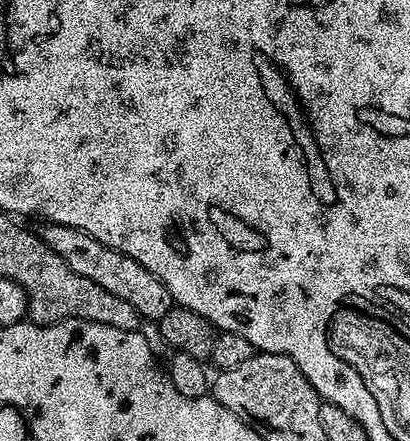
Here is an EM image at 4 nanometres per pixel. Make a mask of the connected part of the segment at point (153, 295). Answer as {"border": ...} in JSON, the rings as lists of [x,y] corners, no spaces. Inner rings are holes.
{"border":[[[46,222],[43,225],[43,228],[40,228],[40,235],[44,243],[52,250],[56,250],[56,254],[60,254],[60,258],[64,258],[64,262],[68,262],[72,270],[76,270],[76,274],[84,274],[84,278],[92,278],[96,286],[104,286],[104,290],[124,298],[124,302],[130,303],[143,321],[160,321],[164,314],[168,314],[170,308],[175,307],[172,294],[168,294],[164,282],[160,282],[160,278],[156,278],[152,270],[144,270],[144,266],[140,266],[136,258],[128,258],[128,254],[109,248],[104,242],[92,238],[92,234],[70,224]]]}

